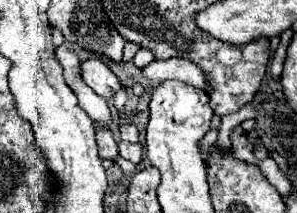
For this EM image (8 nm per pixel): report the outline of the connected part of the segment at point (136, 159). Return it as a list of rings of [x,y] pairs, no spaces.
[[[122,141],[122,143],[118,145],[118,149],[120,149],[120,155],[122,155],[124,159],[132,161],[134,165],[138,165],[138,163],[140,163],[140,157],[142,157],[142,147],[140,147],[138,143],[126,143],[126,141]]]

